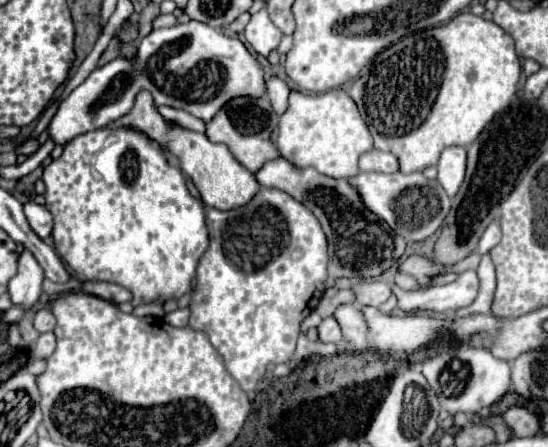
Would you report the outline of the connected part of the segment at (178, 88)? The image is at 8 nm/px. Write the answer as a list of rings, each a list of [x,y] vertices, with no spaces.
[[[199,21],[155,29],[143,37],[133,61],[117,57],[105,67],[95,69],[59,103],[47,127],[49,139],[55,145],[65,145],[77,135],[117,121],[133,107],[133,97],[141,89],[149,89],[157,105],[183,109],[207,123],[235,97],[263,97],[267,83],[263,65],[237,37]]]

